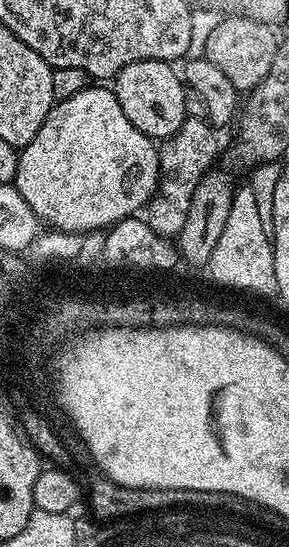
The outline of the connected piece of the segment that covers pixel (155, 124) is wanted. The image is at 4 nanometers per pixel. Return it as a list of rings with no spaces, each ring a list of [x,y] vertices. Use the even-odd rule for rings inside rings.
[[[139,61],[122,67],[122,71],[117,73],[114,78],[114,92],[118,99],[118,107],[122,107],[122,115],[126,115],[126,119],[130,119],[130,123],[134,123],[134,127],[138,127],[138,131],[142,131],[153,139],[173,137],[178,131],[178,127],[182,127],[184,118],[187,117],[184,99],[186,86],[181,74],[177,70],[175,73],[172,69],[175,68],[166,61]]]

